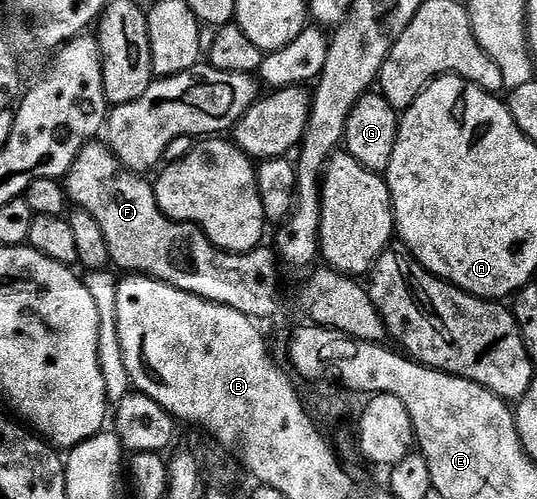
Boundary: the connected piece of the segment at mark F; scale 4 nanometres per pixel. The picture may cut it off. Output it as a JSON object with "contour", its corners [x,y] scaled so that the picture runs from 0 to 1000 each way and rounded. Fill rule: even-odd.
{"contour":[[[168,289],[151,301],[151,311],[143,315],[140,329],[128,339],[125,351],[125,397],[142,419],[158,421],[169,433],[177,433],[177,441],[184,449],[184,457],[192,457],[192,473],[199,481],[199,497],[203,499],[203,513],[209,531],[220,533],[222,539],[233,541],[225,545],[246,545],[255,553],[268,553],[272,557],[287,557],[298,565],[318,569],[326,577],[333,577],[341,585],[356,585],[363,593],[371,593],[387,605],[400,609],[415,609],[423,617],[438,617],[438,625],[453,625],[462,637],[473,641],[488,641],[486,637],[501,637],[516,621],[516,533],[520,535],[520,517],[507,499],[493,501],[495,497],[480,497],[477,501],[464,501],[458,509],[432,509],[426,501],[410,501],[384,469],[376,465],[369,453],[354,445],[330,445],[324,437],[313,437],[309,429],[296,417],[292,407],[292,383],[283,363],[268,365],[261,347],[235,341],[225,331],[222,319],[210,311],[210,303],[203,299],[201,291]]]}

